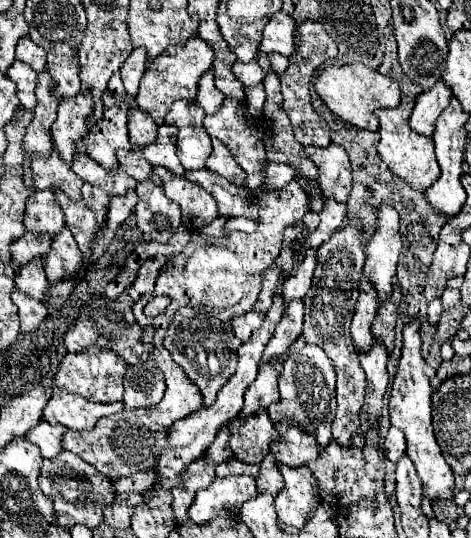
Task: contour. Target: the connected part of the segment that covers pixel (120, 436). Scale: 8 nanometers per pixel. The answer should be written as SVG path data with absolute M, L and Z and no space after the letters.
M165 348L153 350L151 358L157 362L159 370L163 370L163 376L165 376L167 388L165 388L163 400L157 406L137 410L135 418L127 418L127 410L121 410L113 416L101 418L91 430L81 430L81 432L65 430L61 440L63 450L69 450L81 456L87 464L91 464L93 468L97 468L109 478L131 476L135 472L153 468L153 464L159 460L161 452L165 450L167 430L171 428L171 424L201 408L201 392L197 392L199 388L189 382L189 378L181 368L177 368L177 364L173 362L173 358Z

